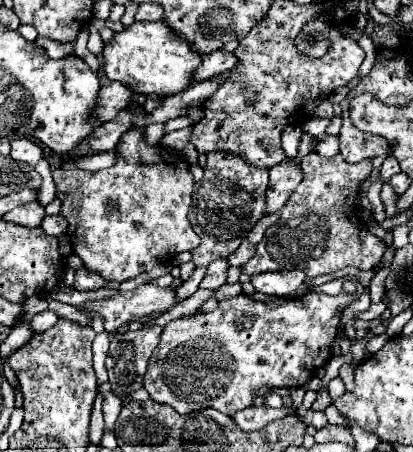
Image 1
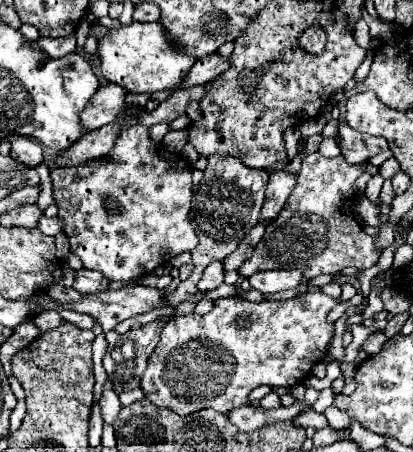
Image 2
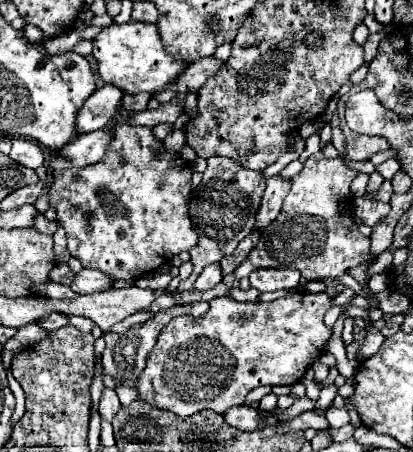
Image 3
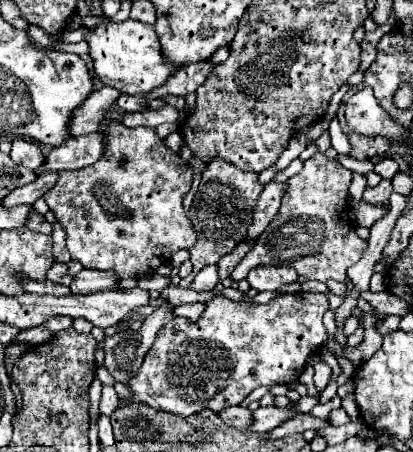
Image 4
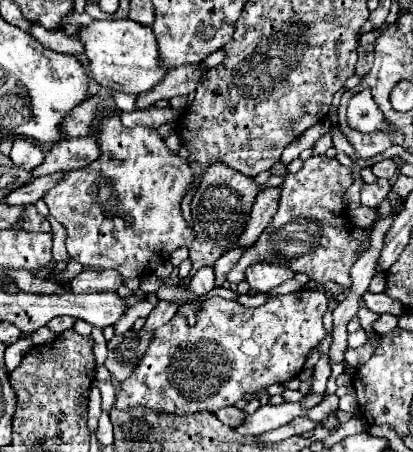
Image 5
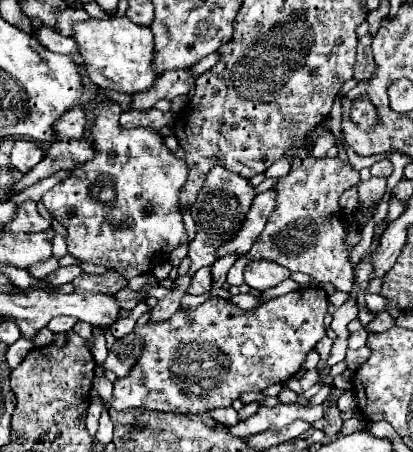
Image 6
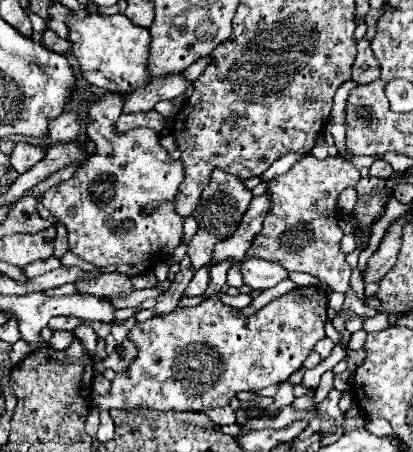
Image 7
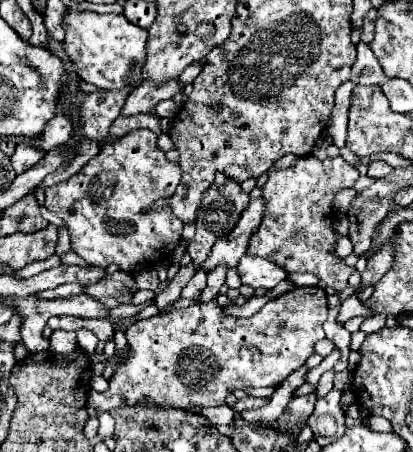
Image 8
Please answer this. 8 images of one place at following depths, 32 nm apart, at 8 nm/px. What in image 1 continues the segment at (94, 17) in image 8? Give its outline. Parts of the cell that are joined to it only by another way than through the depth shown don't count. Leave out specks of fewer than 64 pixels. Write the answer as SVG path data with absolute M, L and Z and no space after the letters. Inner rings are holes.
M134 22L124 32L104 46L104 72L110 80L128 84L138 94L174 96L192 86L192 74L200 66L200 52L192 52L190 44L184 44L172 28L162 22Z

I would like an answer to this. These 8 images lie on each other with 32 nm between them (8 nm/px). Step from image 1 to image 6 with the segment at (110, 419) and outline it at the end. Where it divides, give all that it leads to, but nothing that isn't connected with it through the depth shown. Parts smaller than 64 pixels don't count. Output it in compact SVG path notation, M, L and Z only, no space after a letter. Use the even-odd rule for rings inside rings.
M95 377L93 386L98 391L101 398L109 401L112 398L113 384L105 377Z

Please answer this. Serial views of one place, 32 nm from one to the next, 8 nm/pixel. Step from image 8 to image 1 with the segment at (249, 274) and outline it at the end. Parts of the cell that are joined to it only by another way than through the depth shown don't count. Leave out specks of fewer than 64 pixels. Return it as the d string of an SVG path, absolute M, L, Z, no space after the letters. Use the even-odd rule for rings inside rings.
M282 270L282 272L264 272L258 276L252 276L252 284L262 294L276 294L286 296L300 290L300 286L306 282L304 272L300 270Z

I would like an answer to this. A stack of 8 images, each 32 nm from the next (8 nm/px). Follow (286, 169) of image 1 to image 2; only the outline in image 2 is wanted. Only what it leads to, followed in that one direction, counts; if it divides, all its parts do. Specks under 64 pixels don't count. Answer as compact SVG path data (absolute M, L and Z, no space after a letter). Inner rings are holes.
M286 166L270 174L268 188L266 188L266 200L262 208L262 220L278 216L280 208L284 206L284 200L288 200L288 192L292 192L292 186L296 186L296 174L288 172Z

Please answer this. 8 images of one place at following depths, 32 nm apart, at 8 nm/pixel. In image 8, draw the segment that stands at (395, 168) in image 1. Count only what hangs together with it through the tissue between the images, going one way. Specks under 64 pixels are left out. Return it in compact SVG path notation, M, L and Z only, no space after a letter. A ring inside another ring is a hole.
M376 160L368 166L368 176L370 178L384 178L384 176L388 176L388 172L392 172L392 166L382 162L382 160Z

